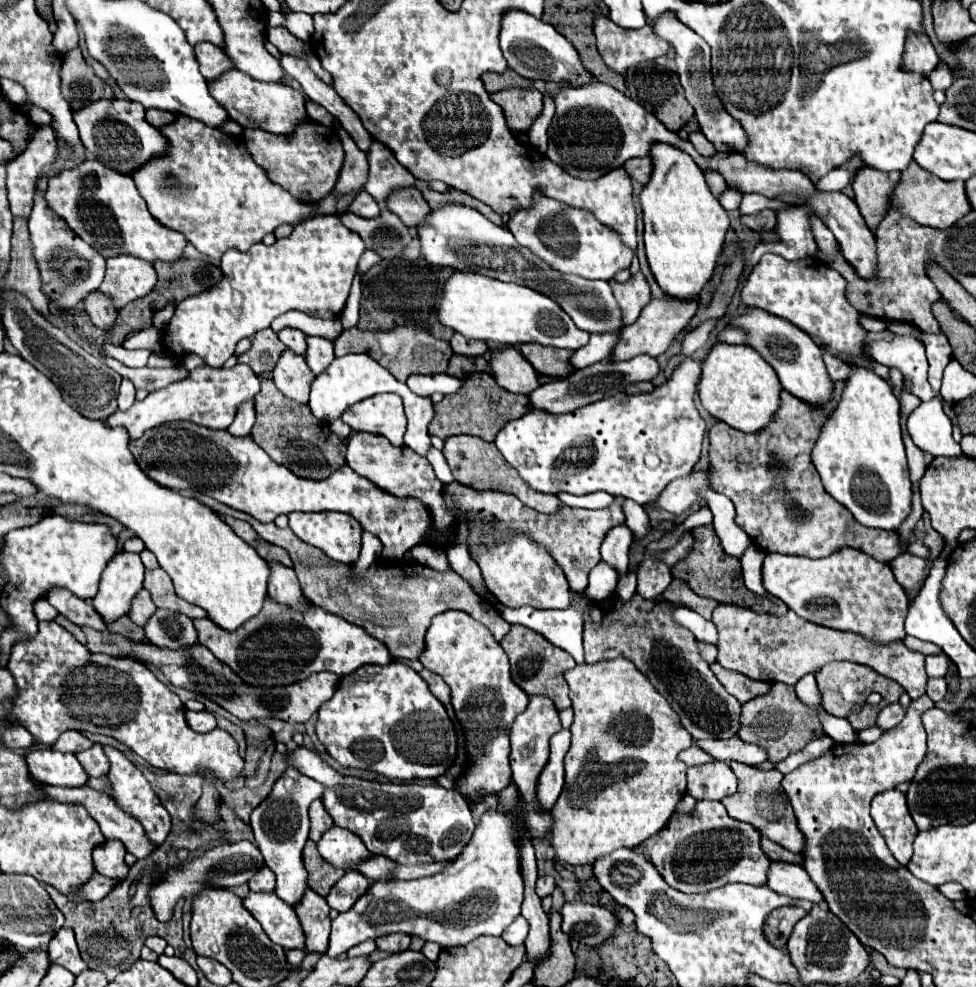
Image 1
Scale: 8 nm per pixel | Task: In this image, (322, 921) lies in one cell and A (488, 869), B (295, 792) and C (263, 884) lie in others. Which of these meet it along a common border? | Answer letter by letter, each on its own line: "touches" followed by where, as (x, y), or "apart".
A: touches (329, 937)
B: touches (302, 898)
C: apart

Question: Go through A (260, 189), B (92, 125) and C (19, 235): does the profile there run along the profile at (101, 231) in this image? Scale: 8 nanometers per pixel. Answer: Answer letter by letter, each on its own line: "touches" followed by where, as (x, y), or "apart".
A: touches (152, 215)
B: touches (109, 167)
C: apart

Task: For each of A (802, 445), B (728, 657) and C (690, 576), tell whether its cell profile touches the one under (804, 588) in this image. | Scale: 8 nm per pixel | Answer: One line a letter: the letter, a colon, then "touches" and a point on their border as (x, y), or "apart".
A: touches (830, 554)
B: touches (843, 630)
C: touches (781, 600)

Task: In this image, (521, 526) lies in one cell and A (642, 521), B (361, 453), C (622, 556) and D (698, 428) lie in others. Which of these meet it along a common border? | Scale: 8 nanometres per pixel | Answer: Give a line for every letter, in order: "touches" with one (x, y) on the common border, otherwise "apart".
A: touches (623, 511)
B: touches (446, 502)
C: touches (604, 538)
D: touches (595, 508)

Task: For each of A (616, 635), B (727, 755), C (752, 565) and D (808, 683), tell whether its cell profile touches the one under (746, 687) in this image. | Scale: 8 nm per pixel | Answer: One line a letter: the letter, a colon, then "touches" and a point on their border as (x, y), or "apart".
A: touches (724, 686)
B: apart
C: apart
D: apart

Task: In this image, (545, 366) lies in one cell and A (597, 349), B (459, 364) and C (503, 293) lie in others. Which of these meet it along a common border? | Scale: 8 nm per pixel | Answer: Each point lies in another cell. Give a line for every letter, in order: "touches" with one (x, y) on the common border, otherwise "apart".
A: touches (568, 360)
B: apart
C: touches (547, 345)

